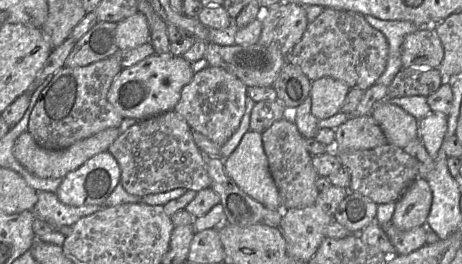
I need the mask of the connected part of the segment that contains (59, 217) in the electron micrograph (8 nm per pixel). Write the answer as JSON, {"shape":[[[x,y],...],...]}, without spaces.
{"shape":[[[37,191],[38,200],[33,209],[36,217],[48,222],[54,230],[62,226],[72,226],[81,218],[93,214],[105,206],[71,206],[60,201],[57,193]]]}

